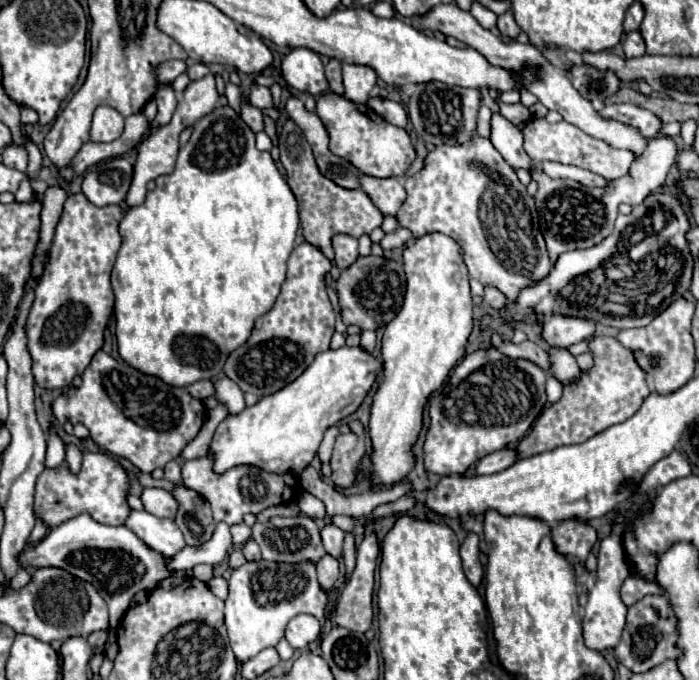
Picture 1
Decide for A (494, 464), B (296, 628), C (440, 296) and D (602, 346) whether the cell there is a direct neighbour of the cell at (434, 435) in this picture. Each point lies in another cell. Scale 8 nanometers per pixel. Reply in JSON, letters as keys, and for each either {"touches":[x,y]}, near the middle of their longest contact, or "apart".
{"A":{"touches":[491,453]},"B":"apart","C":{"touches":[445,381]},"D":{"touches":[532,424]}}

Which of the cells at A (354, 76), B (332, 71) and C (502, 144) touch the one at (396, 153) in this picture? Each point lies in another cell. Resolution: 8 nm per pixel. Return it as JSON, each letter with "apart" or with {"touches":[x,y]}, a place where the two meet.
{"A":{"touches":[353,101]},"B":{"touches":[336,93]},"C":"apart"}

